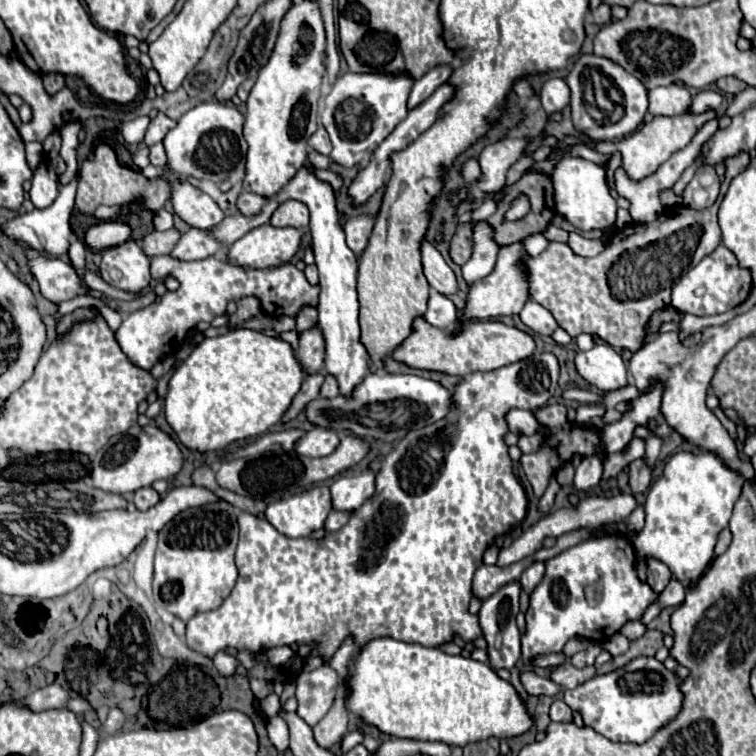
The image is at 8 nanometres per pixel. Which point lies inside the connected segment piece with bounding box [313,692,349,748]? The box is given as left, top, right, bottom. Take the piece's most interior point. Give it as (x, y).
(330, 729)

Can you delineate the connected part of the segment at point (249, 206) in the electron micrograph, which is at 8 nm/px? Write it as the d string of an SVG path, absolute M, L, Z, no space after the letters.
M241 192L239 200L237 200L237 208L245 214L245 216L253 216L257 214L269 200L265 200L265 196L253 196L249 192Z

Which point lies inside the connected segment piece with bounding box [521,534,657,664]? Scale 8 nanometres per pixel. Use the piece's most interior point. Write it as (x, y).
(591, 590)

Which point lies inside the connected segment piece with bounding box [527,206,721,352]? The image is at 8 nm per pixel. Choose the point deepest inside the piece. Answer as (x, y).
(602, 296)

